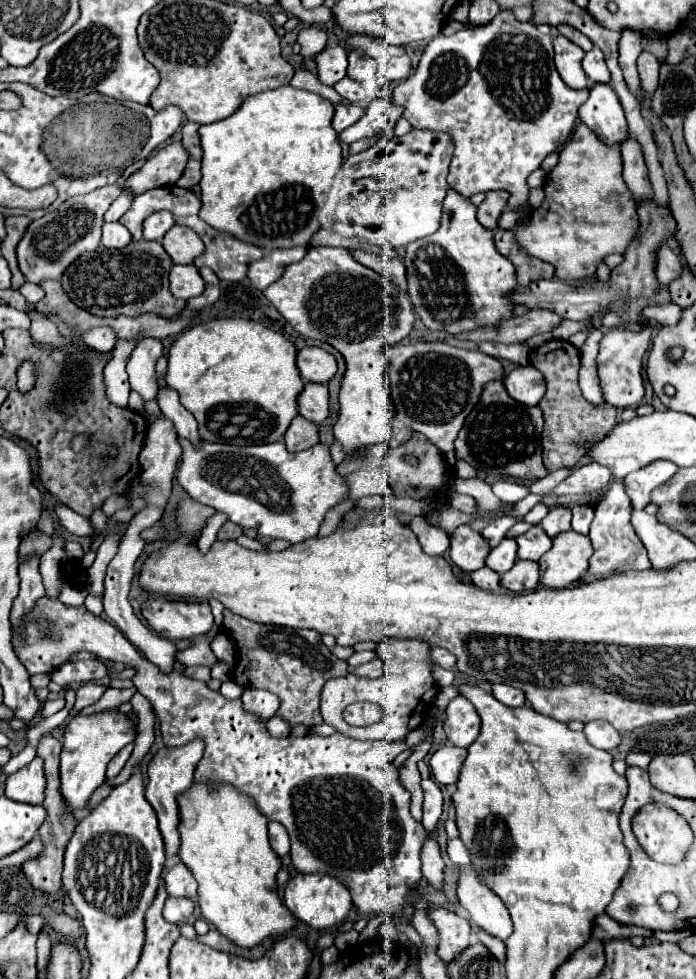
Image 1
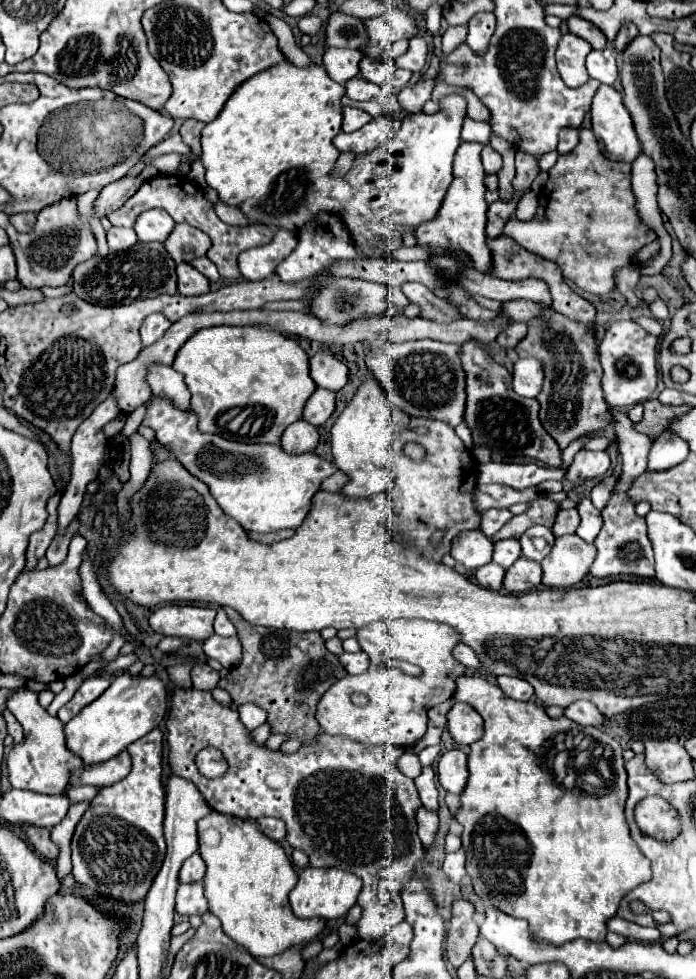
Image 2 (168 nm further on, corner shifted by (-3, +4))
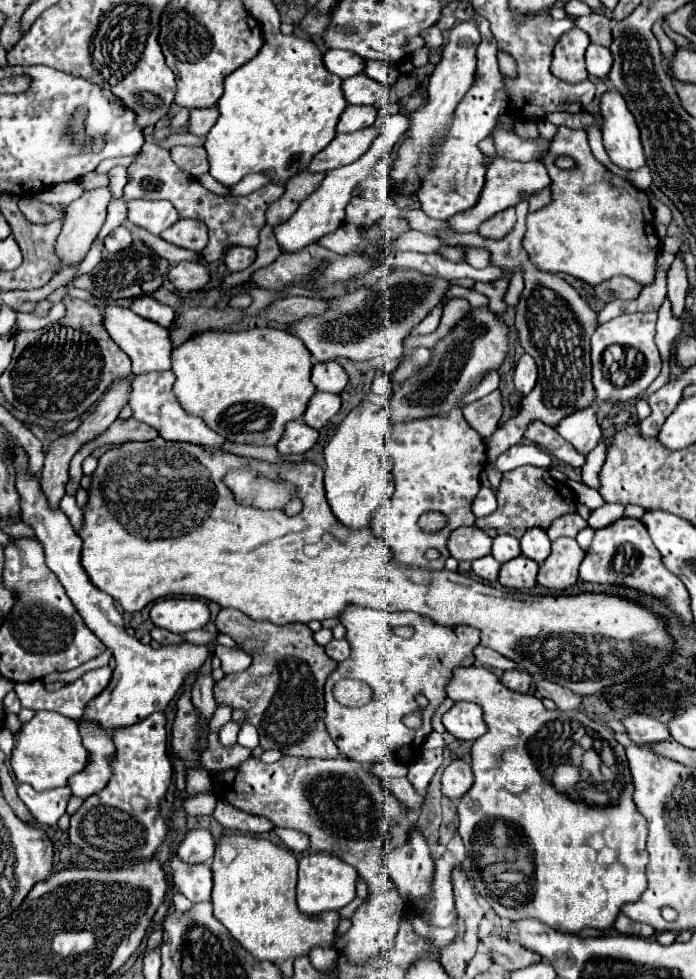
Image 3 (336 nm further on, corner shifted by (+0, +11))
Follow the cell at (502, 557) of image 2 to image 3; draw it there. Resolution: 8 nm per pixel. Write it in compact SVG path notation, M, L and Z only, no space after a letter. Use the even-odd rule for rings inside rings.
M497 535L493 539L493 551L491 555L499 561L499 563L505 563L513 557L519 557L521 555L521 549L519 549L519 539L511 537L511 535Z

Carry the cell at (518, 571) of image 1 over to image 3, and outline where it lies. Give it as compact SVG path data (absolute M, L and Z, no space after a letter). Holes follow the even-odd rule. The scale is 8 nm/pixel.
M519 555L517 559L511 559L501 565L499 571L499 583L513 589L529 589L535 585L539 565L533 559L527 559Z

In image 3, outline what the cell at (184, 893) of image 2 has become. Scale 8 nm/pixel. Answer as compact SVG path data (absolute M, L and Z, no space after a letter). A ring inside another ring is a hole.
M179 857L173 859L173 881L179 893L183 893L191 903L201 903L211 899L211 869L209 865L187 865Z

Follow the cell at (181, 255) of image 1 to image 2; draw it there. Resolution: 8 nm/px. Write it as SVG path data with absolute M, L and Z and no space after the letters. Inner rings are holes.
M176 224L164 246L176 262L190 262L208 252L210 238L198 228L192 228L188 224Z

